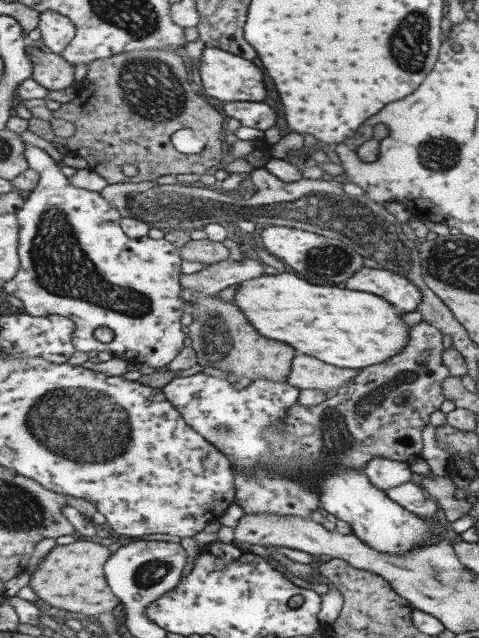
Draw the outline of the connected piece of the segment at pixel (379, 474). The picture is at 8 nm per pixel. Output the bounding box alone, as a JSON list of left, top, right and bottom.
[364,457,413,490]

